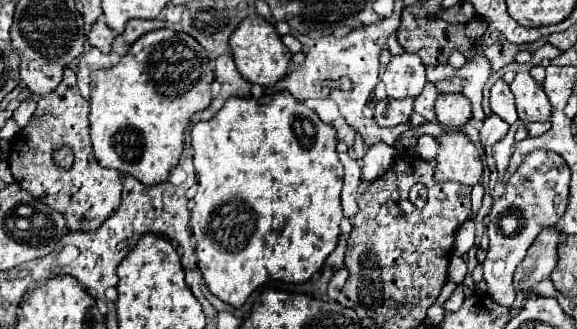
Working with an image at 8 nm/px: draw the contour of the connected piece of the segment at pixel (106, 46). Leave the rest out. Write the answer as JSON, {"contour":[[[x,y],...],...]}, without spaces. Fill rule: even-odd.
{"contour":[[[97,21],[87,37],[89,45],[91,47],[97,47],[99,51],[103,53],[109,53],[111,51],[111,45],[113,45],[113,39],[115,39],[115,33],[103,23],[103,21]]]}

